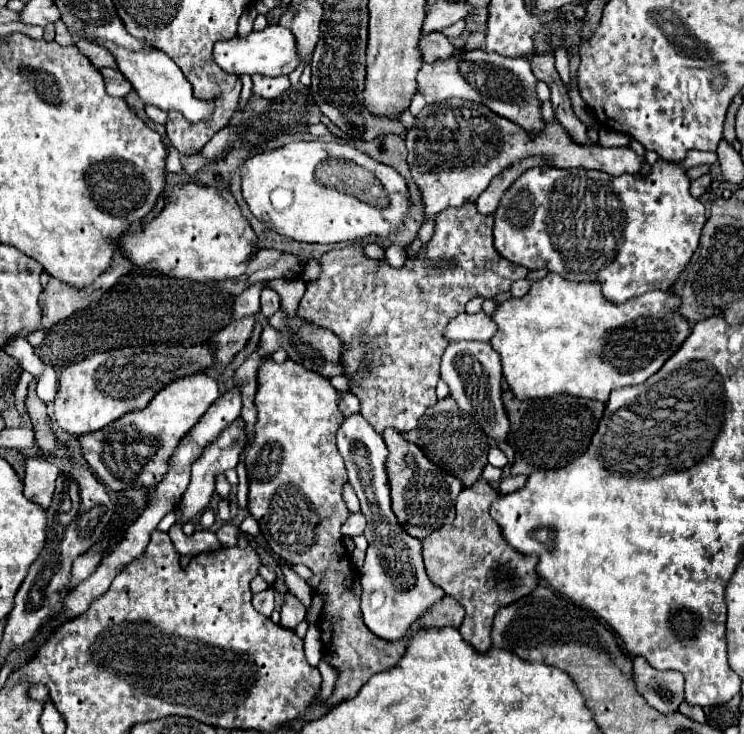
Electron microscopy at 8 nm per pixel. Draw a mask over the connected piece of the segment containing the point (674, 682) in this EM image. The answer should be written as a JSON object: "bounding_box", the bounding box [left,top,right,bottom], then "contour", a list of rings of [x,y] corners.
{"bounding_box":[634,658,684,712],"contour":[[[634,658],[634,682],[646,702],[658,712],[676,712],[684,700],[684,676],[680,672],[658,672],[644,658]]]}

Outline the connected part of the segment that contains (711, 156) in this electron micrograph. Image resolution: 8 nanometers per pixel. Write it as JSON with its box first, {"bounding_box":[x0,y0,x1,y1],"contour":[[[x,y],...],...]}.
{"bounding_box":[676,150,716,168],"contour":[[[690,150],[686,154],[684,160],[676,162],[676,166],[680,168],[694,168],[694,166],[702,166],[702,164],[708,164],[712,166],[716,162],[716,152],[700,152],[700,150]]]}

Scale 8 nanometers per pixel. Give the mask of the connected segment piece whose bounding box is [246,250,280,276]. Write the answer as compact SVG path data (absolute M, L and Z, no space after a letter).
M256 250L252 254L252 258L248 260L248 276L254 274L256 270L262 270L262 268L268 268L272 266L276 260L280 258L280 252L278 250Z

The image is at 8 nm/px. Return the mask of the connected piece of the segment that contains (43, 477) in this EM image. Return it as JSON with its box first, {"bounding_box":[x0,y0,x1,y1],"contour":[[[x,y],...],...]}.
{"bounding_box":[24,460,60,510],"contour":[[[26,460],[26,478],[24,478],[24,496],[30,502],[36,502],[44,510],[52,502],[54,494],[54,482],[58,478],[60,470],[58,466],[50,464],[48,460]]]}

